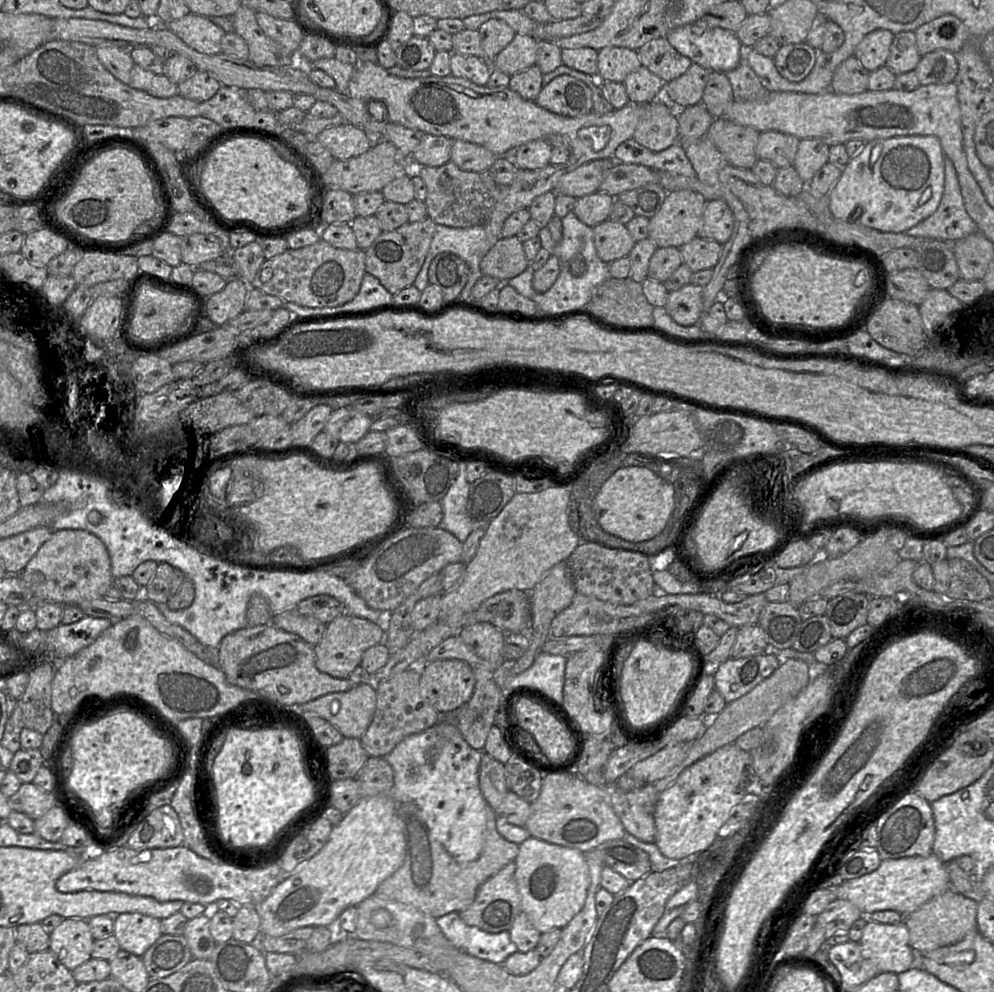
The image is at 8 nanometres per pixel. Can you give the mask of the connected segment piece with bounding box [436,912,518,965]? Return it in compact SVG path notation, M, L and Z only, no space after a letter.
M458 912L441 916L436 923L454 947L474 957L503 965L508 956L518 951L509 931L485 932L467 925Z

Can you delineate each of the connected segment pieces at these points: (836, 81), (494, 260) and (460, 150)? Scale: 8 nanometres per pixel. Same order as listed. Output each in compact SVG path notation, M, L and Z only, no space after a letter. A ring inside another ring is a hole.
M851 56L836 68L830 89L841 95L863 93L868 90L870 73L855 56Z
M515 235L500 238L480 262L484 276L490 276L506 283L530 268L525 256L523 242Z
M453 140L451 162L464 171L488 171L498 155L487 148L464 140Z

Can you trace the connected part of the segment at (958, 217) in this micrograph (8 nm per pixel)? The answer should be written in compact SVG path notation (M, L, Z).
M945 155L944 176L944 191L937 210L904 233L954 243L978 232L977 224L965 209L955 167Z

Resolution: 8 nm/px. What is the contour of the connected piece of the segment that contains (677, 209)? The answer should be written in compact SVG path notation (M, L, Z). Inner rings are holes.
M688 190L667 192L659 211L650 218L649 238L659 247L677 247L699 235L706 199Z

